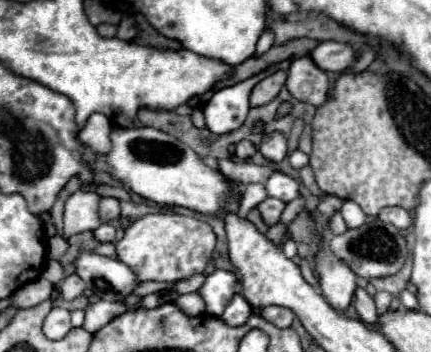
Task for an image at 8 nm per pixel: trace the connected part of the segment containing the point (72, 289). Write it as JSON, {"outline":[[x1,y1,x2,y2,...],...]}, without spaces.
{"outline":[[69,275,63,279,63,283,59,285,59,293,61,293,61,299,63,301,73,301,77,299,79,295,83,295,85,291,85,281,81,281,77,275]]}

